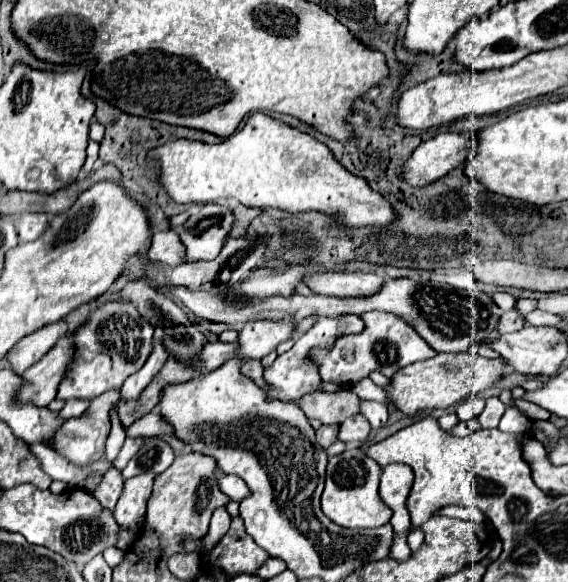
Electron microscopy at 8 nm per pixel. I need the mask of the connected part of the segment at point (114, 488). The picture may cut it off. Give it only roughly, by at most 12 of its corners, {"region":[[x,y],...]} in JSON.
{"region":[[110,468],[96,488],[88,492],[106,510],[114,510],[124,478]]}

